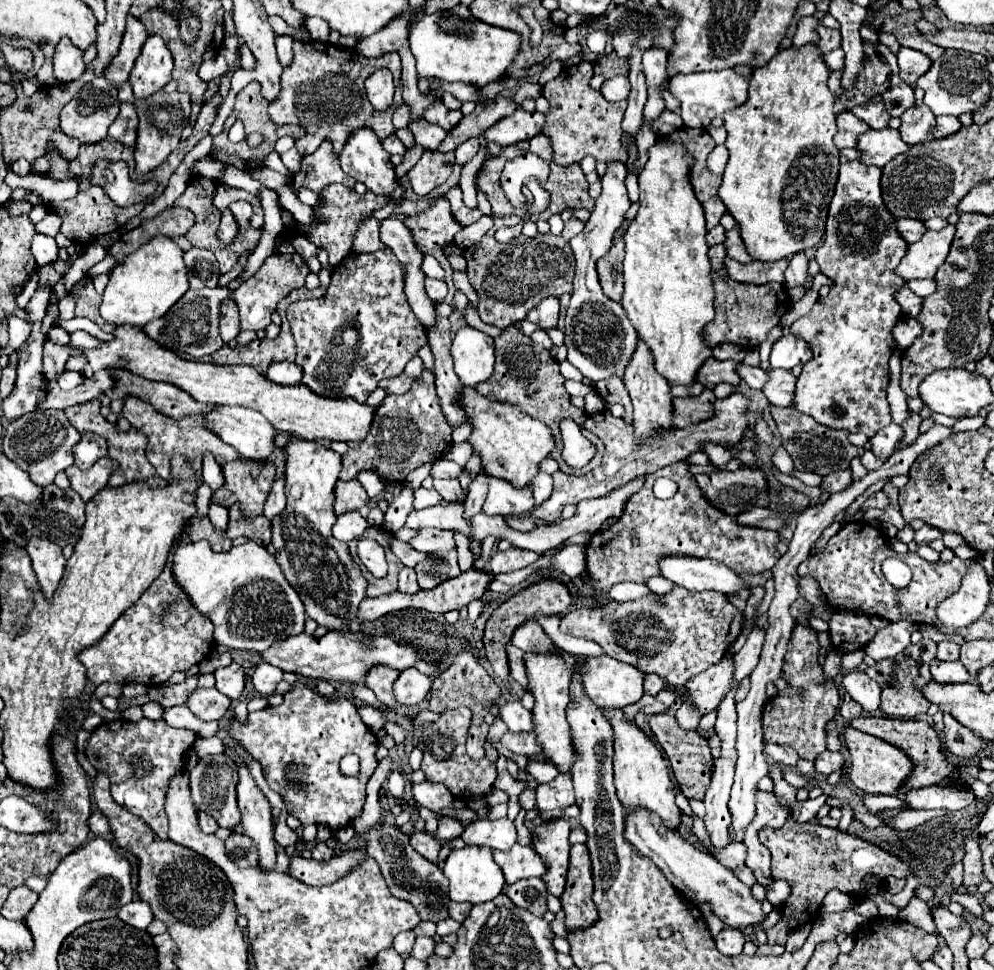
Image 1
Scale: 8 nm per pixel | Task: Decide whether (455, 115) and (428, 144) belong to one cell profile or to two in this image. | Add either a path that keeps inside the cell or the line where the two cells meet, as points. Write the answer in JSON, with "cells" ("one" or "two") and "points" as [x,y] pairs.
{"cells":"two","points":[[423,119],[427,120],[427,122],[430,122],[431,124],[437,125],[438,127],[444,128],[446,131],[448,131]]}

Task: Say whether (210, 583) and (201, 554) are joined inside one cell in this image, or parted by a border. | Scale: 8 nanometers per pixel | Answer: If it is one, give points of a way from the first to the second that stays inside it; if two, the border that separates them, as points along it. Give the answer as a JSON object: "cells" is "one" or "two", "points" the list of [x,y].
{"cells":"one","points":[[207,569]]}

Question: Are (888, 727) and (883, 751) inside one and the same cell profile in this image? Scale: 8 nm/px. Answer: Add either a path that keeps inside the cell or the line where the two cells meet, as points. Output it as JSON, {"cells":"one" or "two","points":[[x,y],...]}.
{"cells":"two","points":[[860,730],[885,740],[889,744],[895,744],[895,746],[902,748],[910,758]]}

